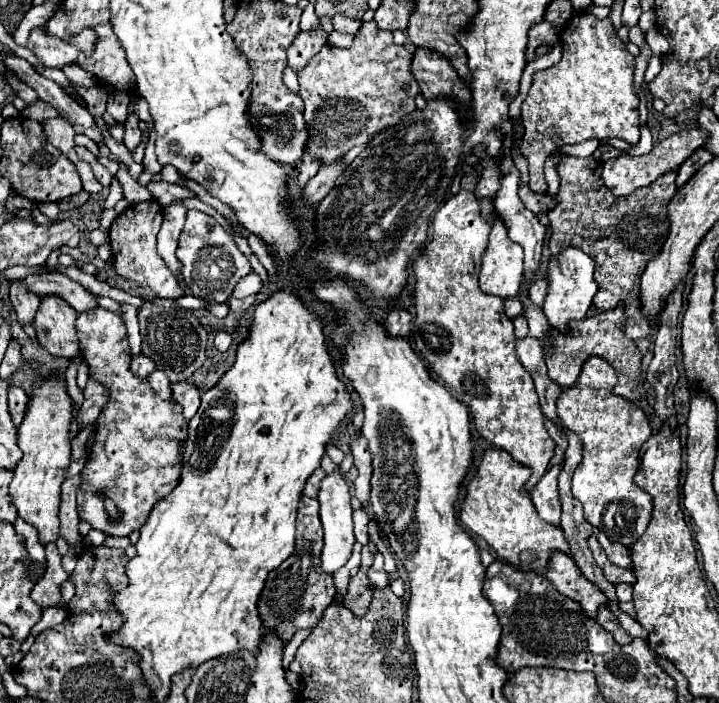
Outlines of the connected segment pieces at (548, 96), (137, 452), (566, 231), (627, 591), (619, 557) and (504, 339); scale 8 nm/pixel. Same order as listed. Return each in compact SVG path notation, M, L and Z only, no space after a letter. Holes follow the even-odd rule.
M576 12L576 14L568 20L568 24L562 28L562 32L560 32L560 44L562 44L562 60L560 60L556 66L546 68L546 70L538 70L538 72L534 74L532 88L530 88L530 92L528 92L528 96L526 96L524 104L522 104L522 124L524 124L526 134L524 134L524 138L522 138L522 148L520 148L520 150L522 150L524 158L526 158L528 164L530 164L530 190L532 190L532 192L538 192L538 194L544 194L544 192L548 190L546 178L544 178L544 162L546 162L546 158L548 158L552 152L556 152L558 148L562 148L562 146L566 146L566 144L580 144L580 142L584 142L584 140L588 140L588 138L596 138L596 140L622 138L622 140L626 140L626 142L630 142L630 144L636 144L638 138L640 138L640 130L638 130L638 96L636 96L636 92L632 90L632 82L634 82L634 78L632 78L632 76L634 76L634 56L632 56L630 52L626 52L626 46L624 46L624 42L616 36L616 30L614 30L612 22L610 22L610 20L598 20L598 18L592 16L590 12Z
M94 308L88 312L82 312L76 320L78 338L80 338L80 350L82 358L90 364L90 374L98 382L110 388L110 402L102 408L102 414L98 418L96 428L96 440L90 448L88 462L82 470L82 484L78 488L78 514L82 520L86 520L92 528L108 534L108 536L128 536L132 530L144 526L152 506L164 498L168 492L172 492L178 486L180 480L180 456L178 456L178 442L186 440L186 428L188 422L182 418L182 408L172 400L160 400L148 380L142 380L130 372L130 348L128 348L128 336L126 326L122 318L106 308ZM106 494L118 508L120 516L112 518L100 496Z
M570 154L560 156L558 174L560 174L560 192L556 196L556 206L548 212L550 220L550 252L558 254L566 246L578 246L596 262L594 280L598 284L598 292L594 296L594 306L598 310L612 310L624 302L626 306L626 338L646 338L650 334L648 318L640 314L638 300L638 284L640 274L646 268L650 252L658 252L668 234L668 218L666 206L676 194L676 170L670 174L662 174L662 178L654 180L650 186L628 194L626 198L618 198L610 194L604 186L584 190L584 158L568 160ZM568 174L572 174L568 178Z
M618 584L618 586L616 586L616 596L618 596L620 608L622 608L626 614L636 616L634 606L632 606L632 586L630 586L630 584Z
M600 534L600 544L602 544L602 548L606 550L606 554L608 554L608 558L610 558L610 562L614 562L616 566L620 566L620 568L632 568L632 562L630 562L630 548L628 546L612 546L614 542L610 542L604 534Z
M466 174L462 178L460 192L452 196L432 218L432 240L424 248L424 254L416 260L416 290L414 290L414 342L418 354L426 360L432 374L444 382L450 394L464 402L474 418L474 426L482 438L486 438L496 448L510 452L510 456L532 470L530 480L524 484L524 490L530 494L540 478L546 474L550 458L554 454L554 440L544 428L544 414L534 390L534 380L526 368L518 362L514 350L514 326L512 320L504 314L504 302L498 296L486 294L478 286L478 262L486 248L490 236L490 222L480 216L480 206L474 196L476 176Z

